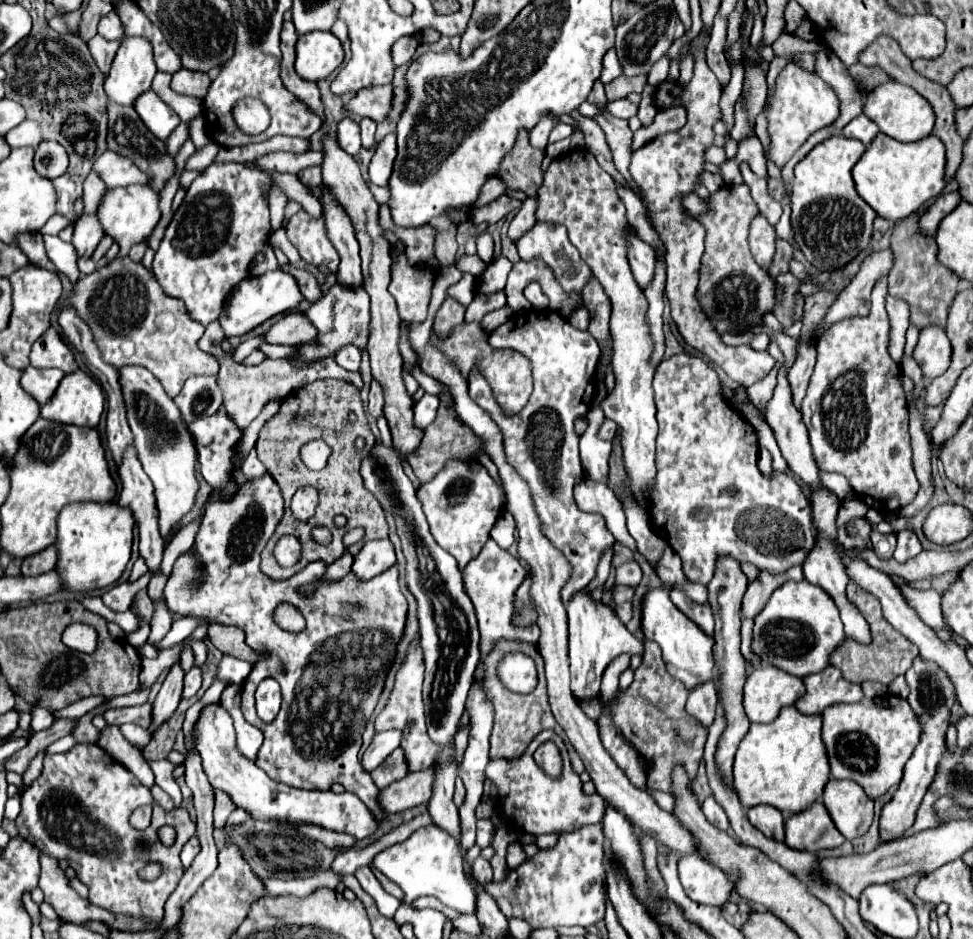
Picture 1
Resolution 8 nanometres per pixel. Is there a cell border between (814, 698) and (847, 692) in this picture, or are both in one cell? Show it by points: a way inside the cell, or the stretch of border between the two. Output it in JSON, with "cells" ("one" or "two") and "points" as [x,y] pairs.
{"cells":"one","points":[[830,695]]}

